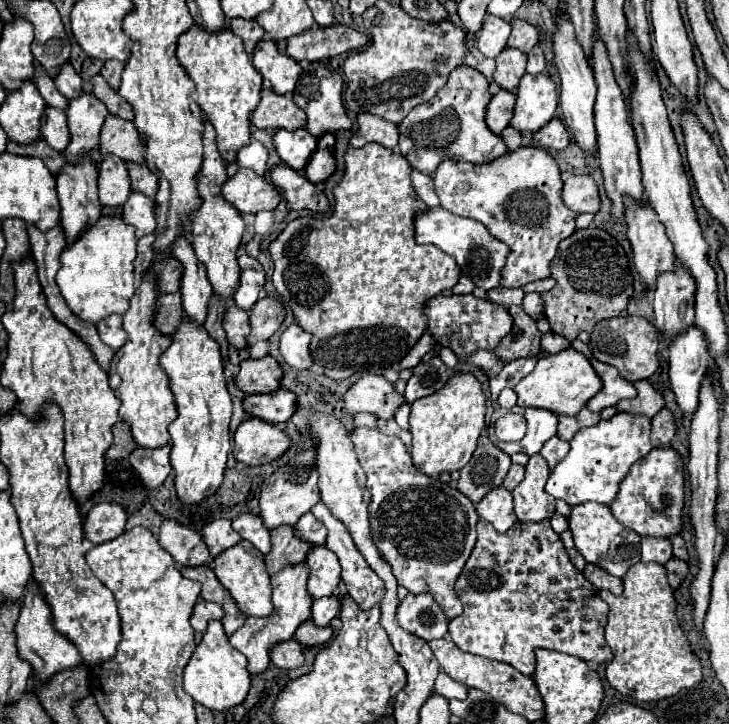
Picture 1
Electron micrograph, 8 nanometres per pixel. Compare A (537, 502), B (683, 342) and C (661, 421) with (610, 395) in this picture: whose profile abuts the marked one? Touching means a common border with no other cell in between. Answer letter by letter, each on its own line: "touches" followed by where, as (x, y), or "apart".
A: apart
B: apart
C: apart

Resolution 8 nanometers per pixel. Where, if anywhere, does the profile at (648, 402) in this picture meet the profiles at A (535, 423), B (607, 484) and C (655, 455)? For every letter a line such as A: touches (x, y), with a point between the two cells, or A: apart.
A: apart
B: touches (636, 414)
C: apart

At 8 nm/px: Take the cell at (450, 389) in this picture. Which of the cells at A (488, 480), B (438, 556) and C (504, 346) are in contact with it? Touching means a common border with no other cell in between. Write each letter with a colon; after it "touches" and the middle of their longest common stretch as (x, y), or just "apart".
A: touches (474, 451)
B: touches (418, 468)
C: apart

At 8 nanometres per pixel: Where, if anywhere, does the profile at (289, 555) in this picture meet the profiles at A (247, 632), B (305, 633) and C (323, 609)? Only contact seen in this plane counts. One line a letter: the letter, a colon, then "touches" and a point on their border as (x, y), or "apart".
A: touches (287, 565)
B: apart
C: apart

